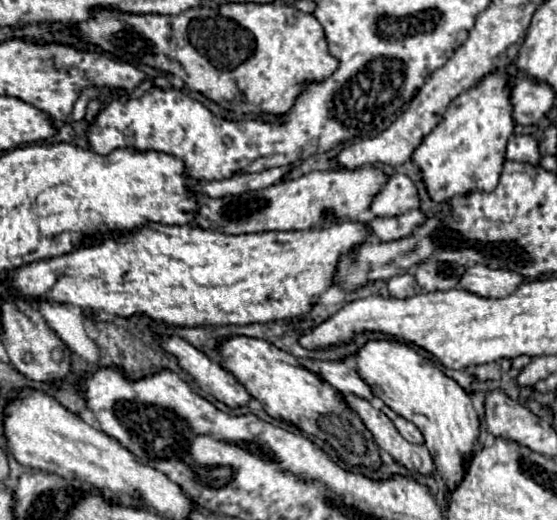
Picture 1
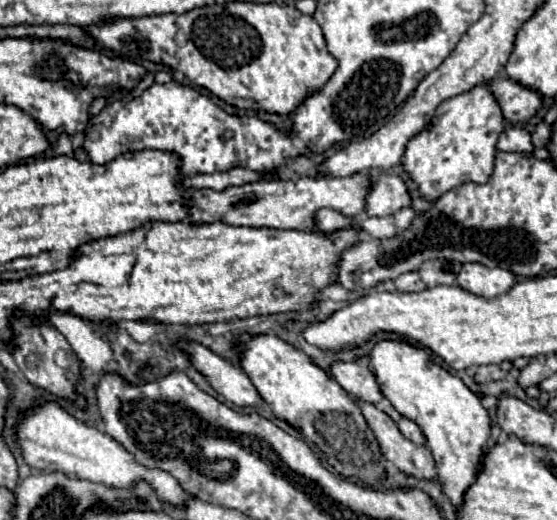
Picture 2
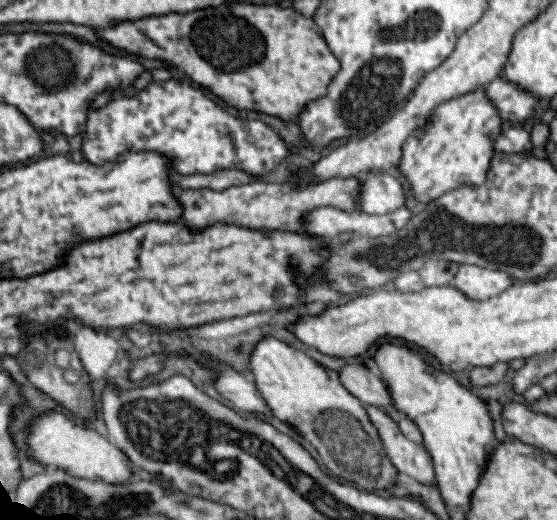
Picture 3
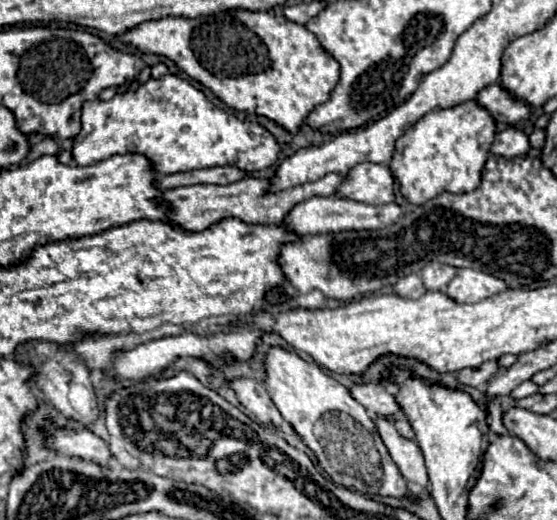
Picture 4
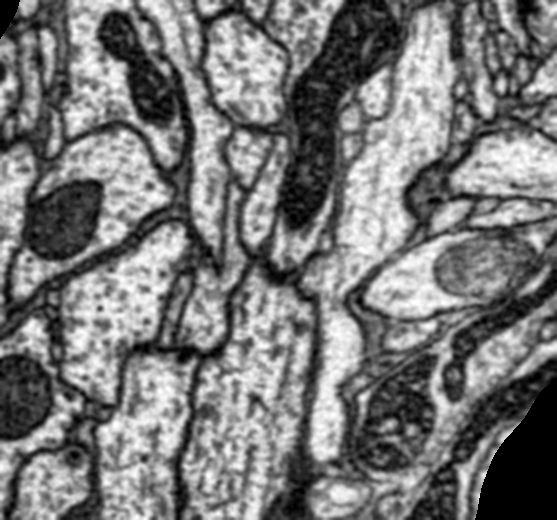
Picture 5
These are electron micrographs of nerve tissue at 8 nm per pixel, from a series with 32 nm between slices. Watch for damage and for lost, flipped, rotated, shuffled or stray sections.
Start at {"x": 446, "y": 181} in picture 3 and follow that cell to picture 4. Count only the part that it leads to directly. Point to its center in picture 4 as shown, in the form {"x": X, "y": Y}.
{"x": 445, "y": 153}

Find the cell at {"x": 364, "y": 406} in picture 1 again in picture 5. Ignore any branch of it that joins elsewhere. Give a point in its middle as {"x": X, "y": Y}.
{"x": 519, "y": 210}

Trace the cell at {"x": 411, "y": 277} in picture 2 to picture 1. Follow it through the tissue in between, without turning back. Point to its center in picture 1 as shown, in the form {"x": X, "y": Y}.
{"x": 404, "y": 286}

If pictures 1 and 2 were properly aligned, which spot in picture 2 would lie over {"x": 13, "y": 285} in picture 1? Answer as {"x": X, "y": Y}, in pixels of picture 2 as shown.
{"x": 16, "y": 295}

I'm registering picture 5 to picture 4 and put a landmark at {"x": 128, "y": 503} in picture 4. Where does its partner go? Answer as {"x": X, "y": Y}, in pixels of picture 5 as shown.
{"x": 454, "y": 492}

